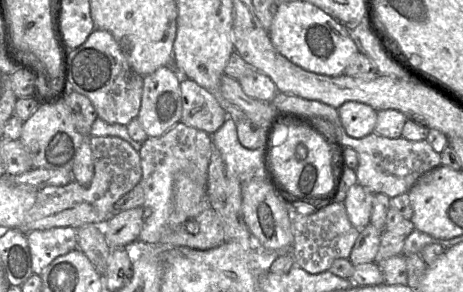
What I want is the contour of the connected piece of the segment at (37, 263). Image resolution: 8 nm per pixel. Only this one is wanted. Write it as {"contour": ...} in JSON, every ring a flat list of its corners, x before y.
{"contour":[[73,227,33,230,26,237,32,271,37,275,40,275,55,258,77,248,76,229]]}

